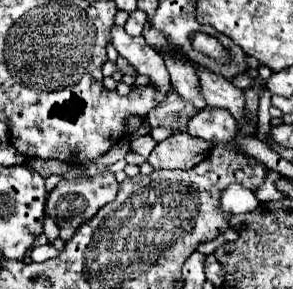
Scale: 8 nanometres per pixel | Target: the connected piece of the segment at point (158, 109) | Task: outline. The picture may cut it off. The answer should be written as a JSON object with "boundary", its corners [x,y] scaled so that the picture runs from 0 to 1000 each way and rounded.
{"boundary":[[[584,311],[584,325],[570,325],[570,339],[529,367],[529,381],[515,381],[515,394],[502,394],[502,415],[515,429],[515,443],[570,443],[590,464],[611,457],[638,457],[638,422],[672,394],[666,367],[652,367],[645,353],[625,353],[625,339],[611,339],[611,325],[597,325],[597,311]]]}

